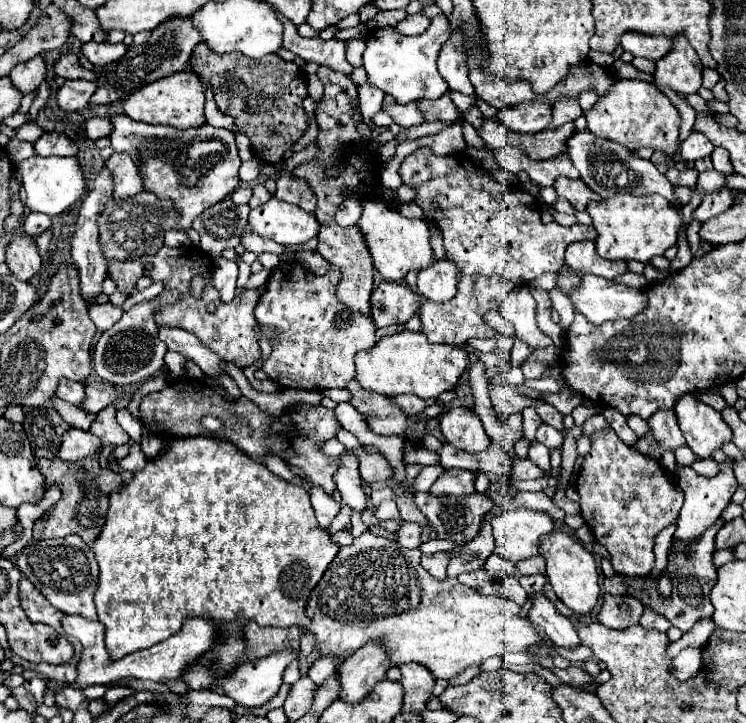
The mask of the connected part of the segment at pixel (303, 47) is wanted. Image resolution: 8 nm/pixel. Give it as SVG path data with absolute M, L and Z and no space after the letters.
M280 14L284 22L284 42L282 46L292 50L296 56L304 58L306 62L316 62L320 66L328 66L336 72L352 76L352 64L346 60L346 42L342 40L322 40L322 38L304 38L298 34L296 26Z

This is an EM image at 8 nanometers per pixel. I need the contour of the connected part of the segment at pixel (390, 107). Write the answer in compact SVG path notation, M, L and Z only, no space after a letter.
M384 96L384 104L382 110L386 114L390 114L394 118L396 124L400 126L416 126L426 122L424 116L420 116L420 108L416 108L416 102L408 102L408 104L396 104L396 100L392 100L392 96Z

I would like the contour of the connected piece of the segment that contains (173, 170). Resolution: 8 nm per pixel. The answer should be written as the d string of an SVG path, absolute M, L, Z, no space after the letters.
M112 116L110 118L112 132L108 134L112 148L116 152L128 152L132 158L140 162L140 172L146 184L146 190L156 192L160 198L172 198L178 212L182 214L180 218L180 230L192 226L194 218L200 216L206 208L214 206L216 202L222 202L228 198L238 186L240 186L240 156L236 148L236 136L234 132L226 128L214 128L210 124L202 124L200 128L190 128L190 130L178 130L172 126L154 126L146 122L134 122L128 116Z

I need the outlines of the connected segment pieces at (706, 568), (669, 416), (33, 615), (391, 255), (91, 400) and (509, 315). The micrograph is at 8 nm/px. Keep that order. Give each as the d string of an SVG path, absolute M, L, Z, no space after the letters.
M718 518L718 522L706 530L696 542L690 542L690 548L688 548L688 542L682 542L676 538L672 538L672 544L674 550L669 555L669 563L666 568L668 572L672 574L672 600L670 602L664 602L664 598L660 596L658 592L658 576L654 576L652 580L646 582L646 588L644 590L628 590L624 586L624 580L620 574L616 574L614 578L604 578L604 590L610 592L610 594L620 594L620 592L626 592L626 594L632 594L636 598L640 598L640 601L645 607L652 608L660 614L664 614L676 628L680 628L682 632L690 632L692 626L704 618L710 618L712 616L712 602L710 602L710 588L714 586L716 582L716 566L712 564L712 552L714 552L714 536L716 532L722 528L722 518Z
M664 410L664 412L656 412L650 420L648 420L652 434L650 440L640 440L640 448L638 452L654 458L660 462L660 454L664 450L674 450L678 446L684 444L684 436L680 432L680 426L676 424L676 414L672 410Z
M28 578L20 580L19 594L22 610L26 612L26 616L32 622L54 626L58 632L62 632L60 620L62 620L64 612L52 608L52 604L48 604L48 600L44 600L44 596L40 596L40 592L36 592L36 588L32 586L32 582L28 582Z
M362 200L362 208L364 212L358 226L362 228L370 254L374 258L374 266L384 280L402 282L410 270L420 272L422 268L430 268L436 262L434 250L430 246L430 232L424 220L404 218L398 210L390 210L378 200Z
M106 382L86 384L86 400L82 404L82 410L86 414L98 414L106 404L116 402L116 398L118 398L116 388Z
M520 286L502 302L502 316L514 324L516 338L528 346L550 346L552 340L536 324L536 302L528 286Z

